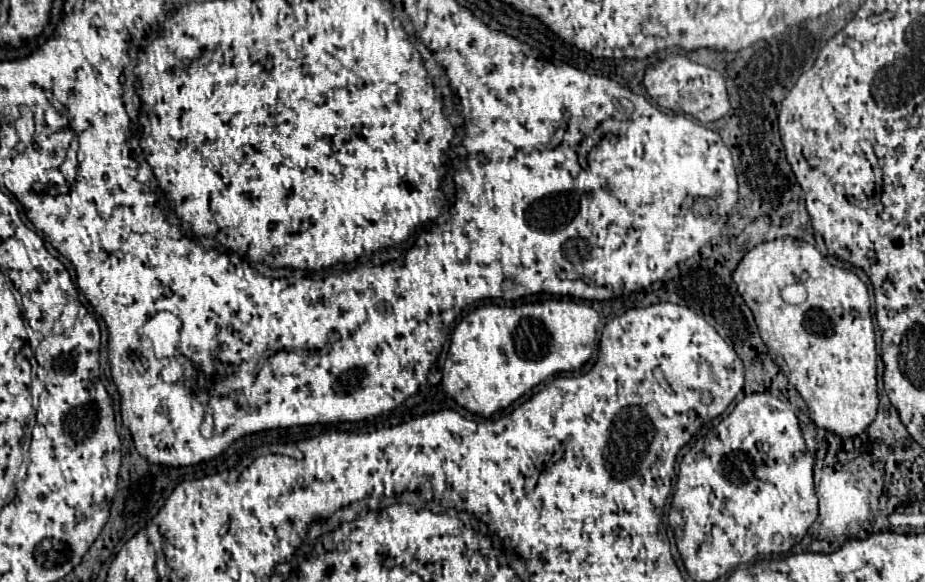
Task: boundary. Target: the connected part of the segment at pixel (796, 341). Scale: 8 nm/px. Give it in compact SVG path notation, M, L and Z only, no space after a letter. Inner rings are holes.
M781 237L757 245L733 271L739 295L755 315L761 339L765 341L771 357L781 355L789 369L789 383L805 399L811 419L817 427L833 431L839 437L861 435L875 419L879 407L877 393L877 349L875 349L875 327L872 321L871 299L865 283L849 269L833 267L823 255L809 243L793 237ZM791 283L803 283L807 287L807 303L787 305L781 299L781 289Z

